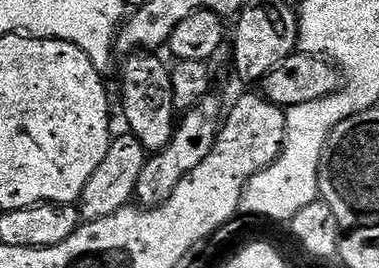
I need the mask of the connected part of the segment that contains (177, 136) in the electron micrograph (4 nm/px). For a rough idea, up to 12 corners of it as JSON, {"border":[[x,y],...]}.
{"border":[[213,98],[180,117],[146,159],[136,199],[162,204],[217,143]]}

